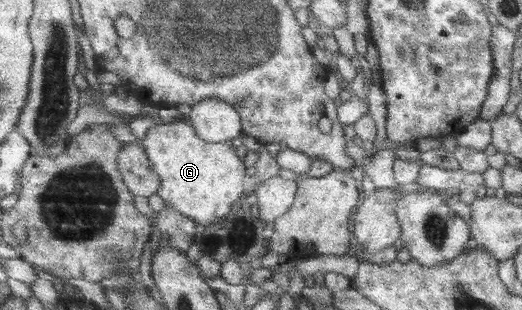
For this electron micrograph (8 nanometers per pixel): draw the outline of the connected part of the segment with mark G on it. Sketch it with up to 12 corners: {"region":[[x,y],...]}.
{"region":[[189,122],[153,125],[142,143],[158,196],[202,225],[249,187],[229,142]]}

